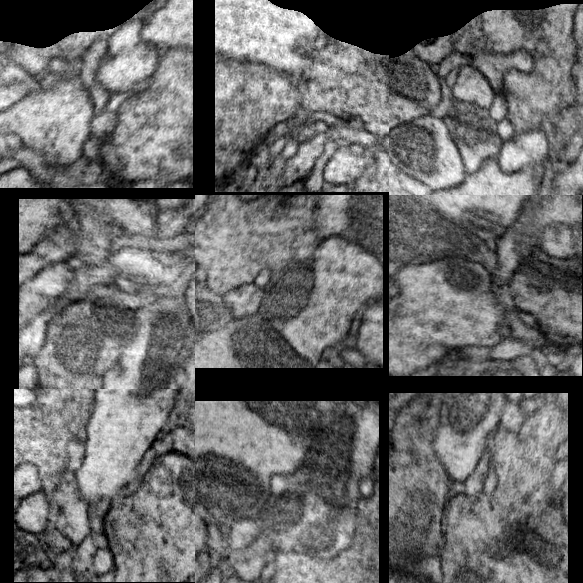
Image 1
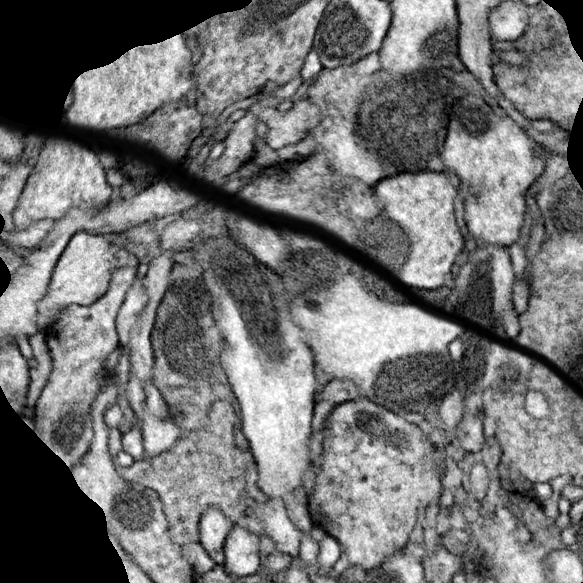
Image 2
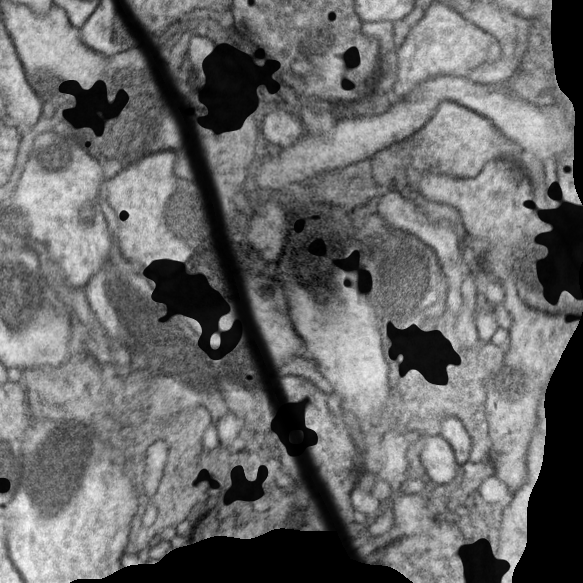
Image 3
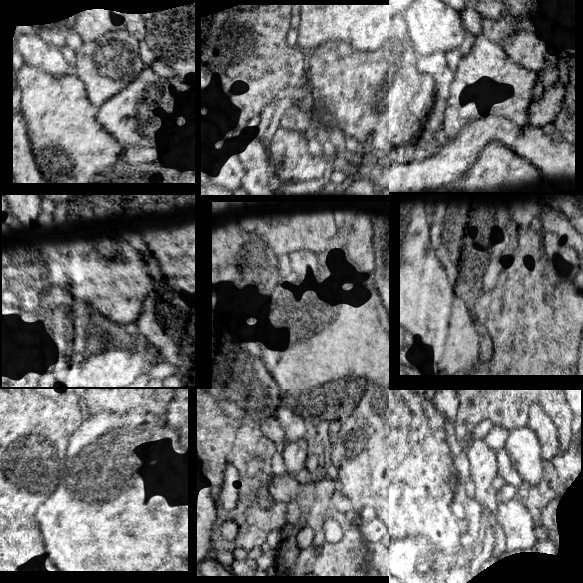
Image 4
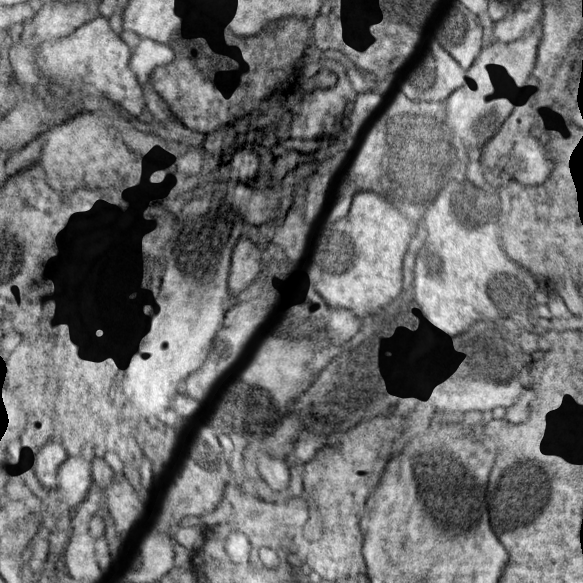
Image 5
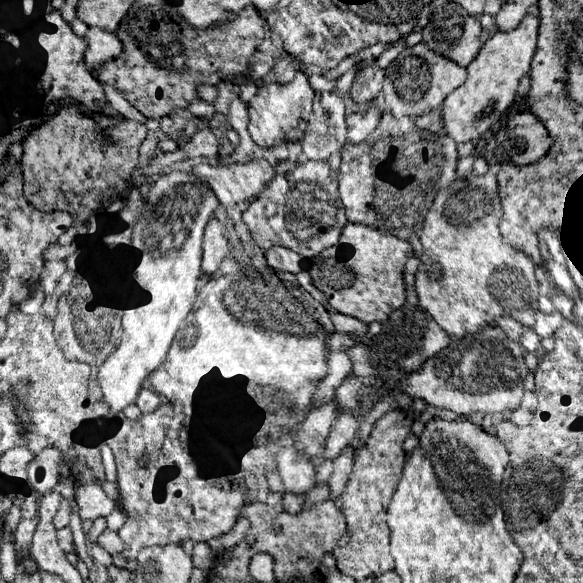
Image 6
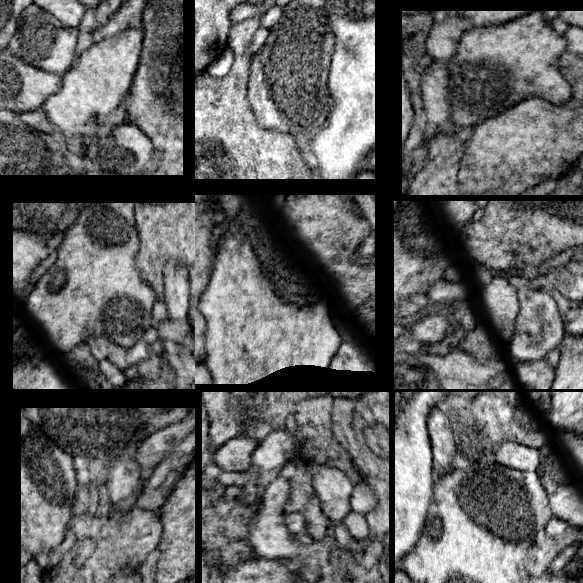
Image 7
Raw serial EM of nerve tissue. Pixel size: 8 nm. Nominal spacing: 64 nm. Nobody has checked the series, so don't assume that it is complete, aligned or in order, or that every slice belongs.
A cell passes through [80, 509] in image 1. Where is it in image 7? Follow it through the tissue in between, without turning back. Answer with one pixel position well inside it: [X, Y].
[335, 488]

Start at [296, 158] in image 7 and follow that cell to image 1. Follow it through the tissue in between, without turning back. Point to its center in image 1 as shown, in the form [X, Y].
[24, 434]

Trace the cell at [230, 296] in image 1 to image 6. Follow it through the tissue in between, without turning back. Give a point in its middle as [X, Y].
[284, 260]

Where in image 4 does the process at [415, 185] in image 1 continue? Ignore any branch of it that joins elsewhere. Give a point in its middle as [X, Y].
[134, 155]

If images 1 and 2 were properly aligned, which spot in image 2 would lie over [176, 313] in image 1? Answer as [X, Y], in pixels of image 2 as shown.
[237, 260]

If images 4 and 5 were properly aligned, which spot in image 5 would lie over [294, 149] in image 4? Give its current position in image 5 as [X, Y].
[320, 107]

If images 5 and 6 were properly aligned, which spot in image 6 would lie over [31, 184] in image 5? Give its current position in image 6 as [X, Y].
[14, 201]

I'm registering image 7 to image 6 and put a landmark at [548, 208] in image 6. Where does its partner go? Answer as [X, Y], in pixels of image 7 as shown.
[181, 253]

